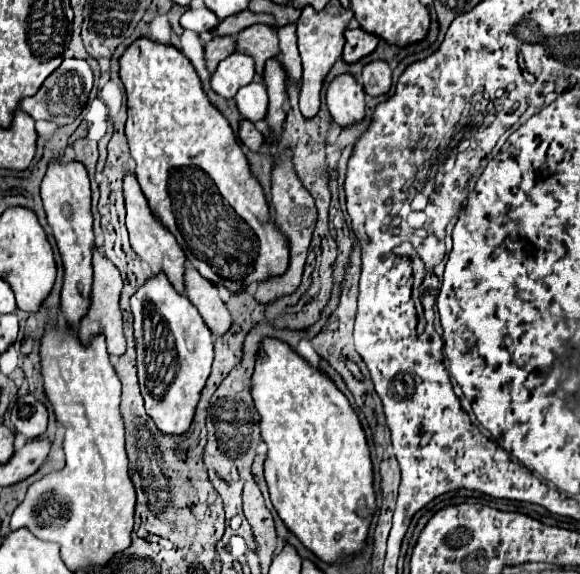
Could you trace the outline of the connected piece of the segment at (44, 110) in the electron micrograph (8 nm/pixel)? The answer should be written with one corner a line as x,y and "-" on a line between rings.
64,58
62,64
44,80
44,84
38,88
36,96
28,96
20,102
20,108
30,114
34,120
52,120
54,124
72,124
76,116
82,112
88,94
92,90
92,70
86,64
86,60
78,58

